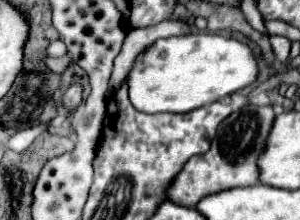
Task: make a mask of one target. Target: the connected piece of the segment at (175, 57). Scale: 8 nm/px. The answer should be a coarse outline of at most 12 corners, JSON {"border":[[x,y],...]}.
{"border":[[158,39],[128,73],[142,113],[188,113],[250,87],[246,43]]}

